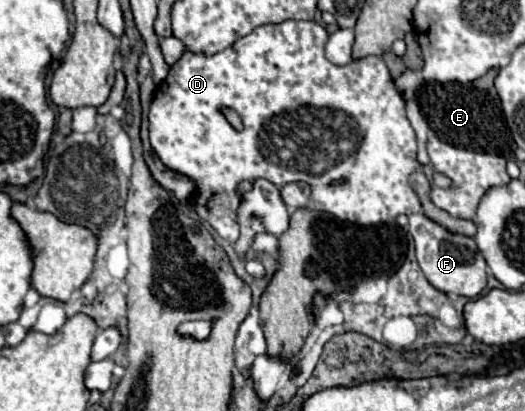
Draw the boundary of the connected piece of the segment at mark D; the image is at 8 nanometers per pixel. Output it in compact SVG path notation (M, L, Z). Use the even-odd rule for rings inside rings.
M283 21L281 25L263 25L263 27L257 27L253 33L237 39L225 51L215 53L211 57L185 51L181 55L181 59L171 67L167 79L157 89L157 95L155 95L155 99L151 103L151 109L149 109L149 137L151 137L151 147L155 149L155 153L159 155L161 163L169 171L175 171L179 175L185 175L187 179L191 179L195 183L197 193L195 193L195 201L191 203L191 209L203 221L207 221L213 227L213 231L221 239L225 239L229 245L233 245L237 241L237 235L239 235L237 211L241 207L241 195L239 195L237 187L239 187L241 181L267 179L267 181L275 183L277 187L283 187L287 183L301 181L299 175L303 175L303 181L313 187L313 203L311 203L311 209L321 209L321 211L327 211L327 213L335 215L337 219L359 223L359 225L393 223L397 219L397 215L401 215L401 213L403 215L421 213L421 203L419 203L417 195L413 193L413 189L409 187L409 181L407 181L409 175L417 167L417 163L415 163L417 139L415 139L413 127L409 125L409 119L405 117L405 99L397 91L397 87L395 87L395 83L393 83L391 75L389 75L387 65L379 57L367 57L367 59L361 59L359 63L351 63L351 65L339 67L339 65L335 65L335 63L331 63L331 61L325 59L325 55L323 55L325 41L327 41L327 31L325 31L323 25L317 25L315 21ZM223 107L233 107L233 111L239 113L239 117L243 121L243 129L241 131L233 129L233 125L223 115ZM341 177L345 177L347 183L343 187L331 187L331 181L341 179Z

